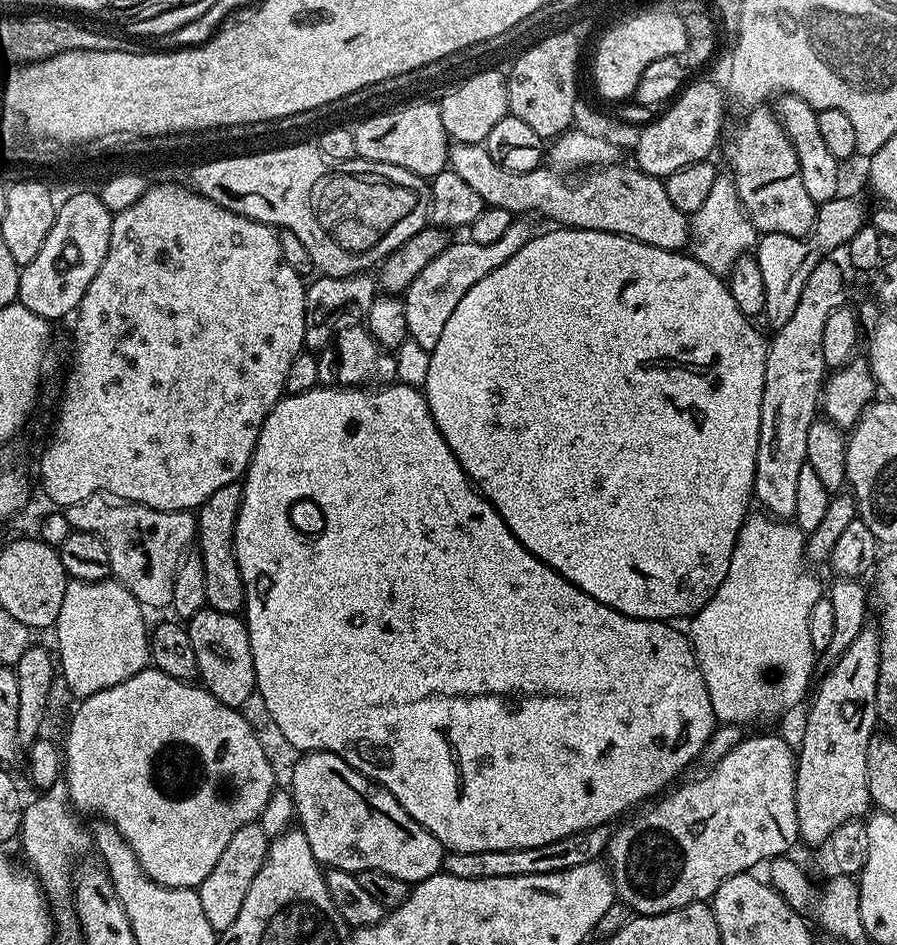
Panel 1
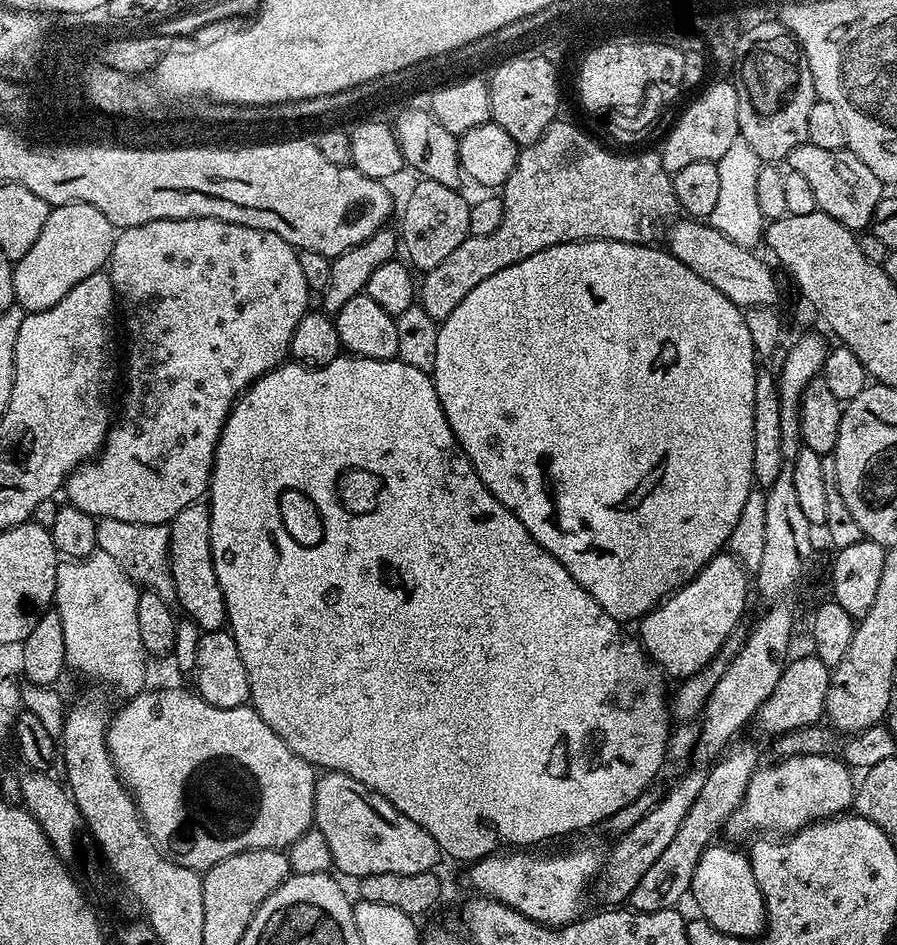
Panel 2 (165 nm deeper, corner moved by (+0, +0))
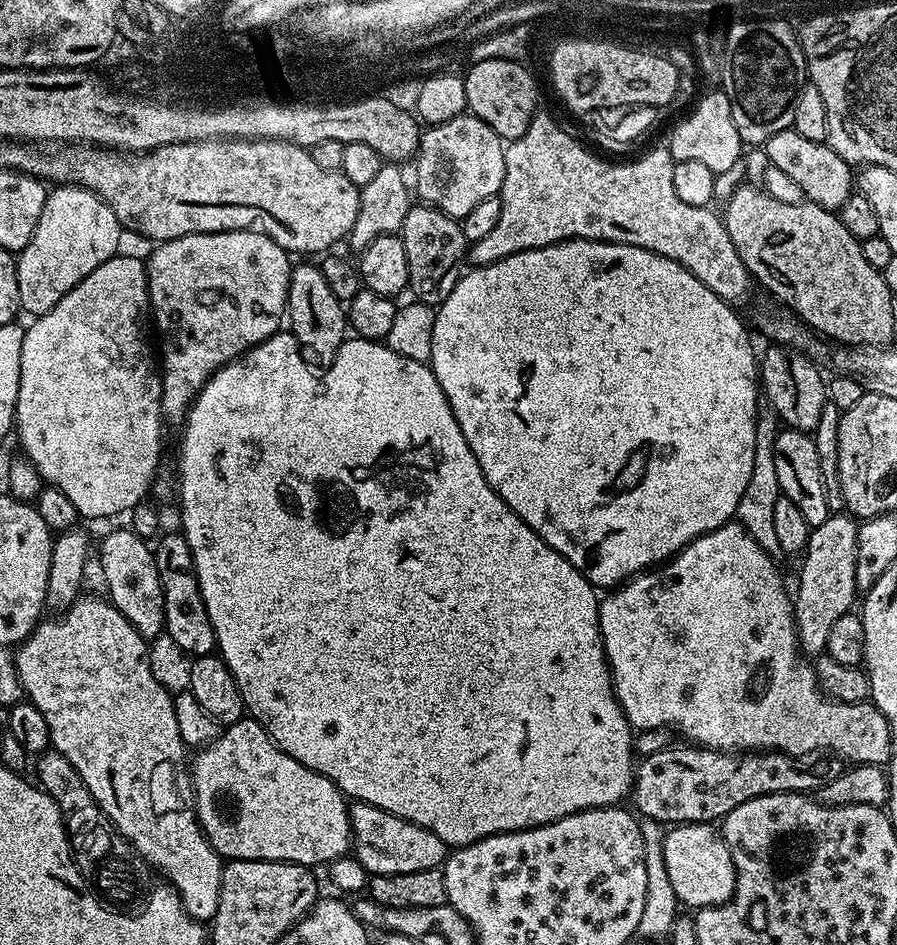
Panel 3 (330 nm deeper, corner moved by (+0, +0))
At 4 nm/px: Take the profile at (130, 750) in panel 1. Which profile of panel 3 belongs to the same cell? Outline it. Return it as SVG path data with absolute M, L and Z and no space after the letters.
M235 720L195 754L197 756L190 760L190 775L192 797L196 799L196 820L221 858L285 860L288 864L328 866L349 851L352 825L348 823L349 805L344 793L337 790L330 778L290 758L290 754L283 752L256 720Z

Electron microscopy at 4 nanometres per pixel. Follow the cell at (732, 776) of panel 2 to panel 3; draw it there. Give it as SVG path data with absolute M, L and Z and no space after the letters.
M829 514L826 518L826 522L822 522L822 526L811 529L808 538L808 545L802 553L802 559L804 561L800 564L800 581L796 584L796 592L794 588L794 611L796 614L796 640L800 644L800 651L805 657L815 658L827 649L828 638L830 636L830 626L834 626L834 622L838 622L838 618L842 618L842 614L853 611L854 605L852 603L857 603L858 600L858 589L856 586L856 579L854 578L854 562L858 558L858 524L851 515L848 514Z

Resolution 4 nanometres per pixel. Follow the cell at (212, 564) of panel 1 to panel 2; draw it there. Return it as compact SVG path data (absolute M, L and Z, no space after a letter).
M197 502L178 510L168 528L169 566L176 591L175 603L181 608L179 611L196 623L201 633L221 631L228 615L226 602L222 598L222 586L218 586L218 574L214 574L214 558L210 550L210 510L207 503Z

